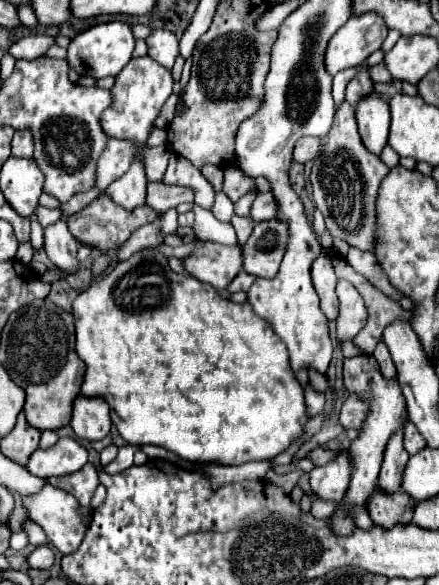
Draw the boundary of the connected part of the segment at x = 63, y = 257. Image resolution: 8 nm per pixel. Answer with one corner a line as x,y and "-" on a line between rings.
58,221
50,227
44,229
44,251
48,255
48,259
58,267
64,269
66,275
74,275
80,269
80,261
76,257
80,243
76,243
76,239
68,233
66,223

